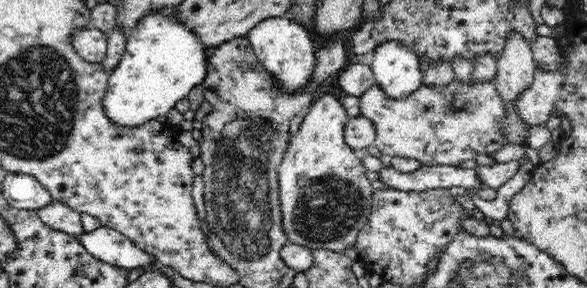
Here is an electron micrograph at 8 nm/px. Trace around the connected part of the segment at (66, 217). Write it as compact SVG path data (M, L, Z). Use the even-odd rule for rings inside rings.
M53 199L44 208L38 209L36 214L44 221L44 224L51 226L52 229L61 230L74 236L85 231L80 222L80 213L56 199Z

